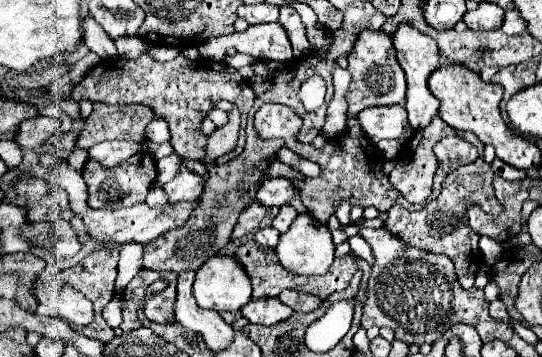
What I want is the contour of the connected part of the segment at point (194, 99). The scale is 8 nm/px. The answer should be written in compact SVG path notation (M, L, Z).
M142 54L136 60L126 58L106 58L100 60L70 92L70 100L92 100L92 102L104 102L104 104L144 104L150 106L156 118L162 118L168 122L170 134L172 134L172 146L182 148L180 154L190 156L190 160L204 162L206 158L206 134L200 132L200 122L206 118L206 114L216 108L220 100L228 100L238 106L240 112L248 114L248 106L244 108L244 102L248 102L248 92L252 94L252 102L256 94L250 86L246 86L246 80L242 78L242 92L240 92L240 74L214 60L188 60L184 56L176 56L170 62L158 62L150 58L148 54Z

